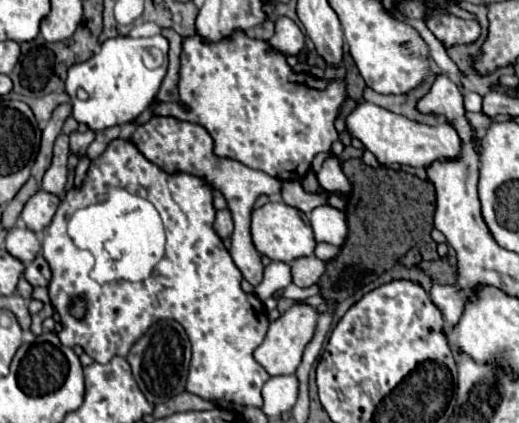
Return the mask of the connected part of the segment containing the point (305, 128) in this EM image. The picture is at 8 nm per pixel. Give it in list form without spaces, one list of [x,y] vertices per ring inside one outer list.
[[[235,32],[231,40],[217,44],[205,44],[197,34],[183,40],[181,72],[179,72],[179,102],[163,102],[155,108],[159,116],[173,116],[187,122],[197,122],[207,128],[215,140],[215,154],[221,158],[233,158],[249,168],[263,170],[277,180],[303,178],[311,168],[311,160],[317,152],[329,152],[337,140],[333,126],[339,106],[345,98],[345,82],[319,80],[307,74],[297,74],[289,68],[283,54],[269,48],[263,40],[247,38],[243,32]]]

